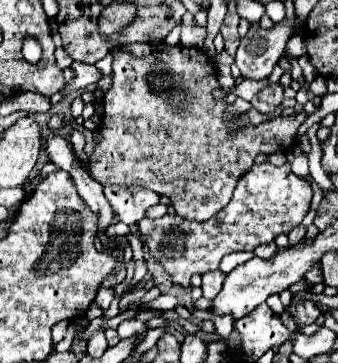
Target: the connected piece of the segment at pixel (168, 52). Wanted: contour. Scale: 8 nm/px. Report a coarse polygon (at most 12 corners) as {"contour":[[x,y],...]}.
{"contour":[[114,47],[90,175],[188,221],[306,113],[228,135],[196,47]]}

